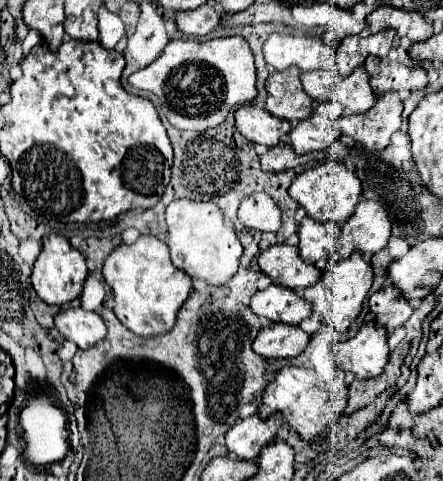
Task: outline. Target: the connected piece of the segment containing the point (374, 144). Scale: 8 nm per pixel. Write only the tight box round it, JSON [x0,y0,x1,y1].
[342,92,402,150]

